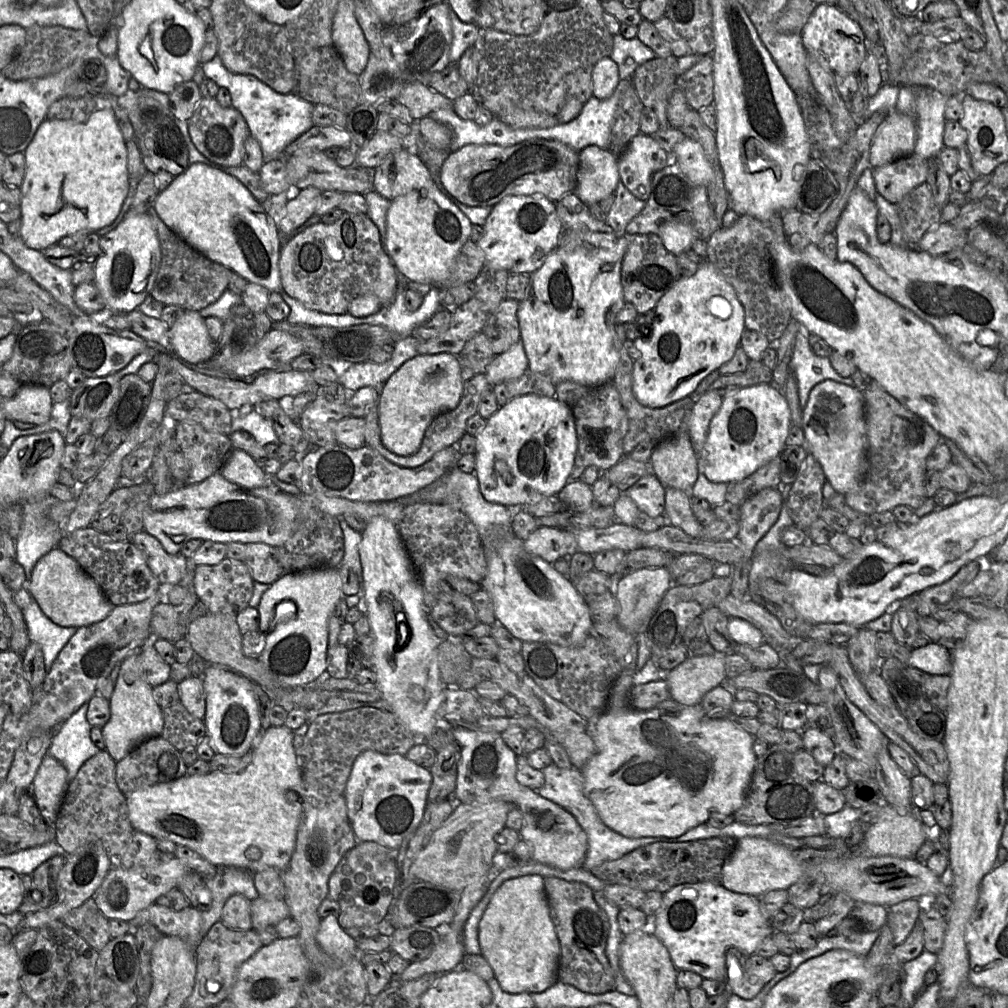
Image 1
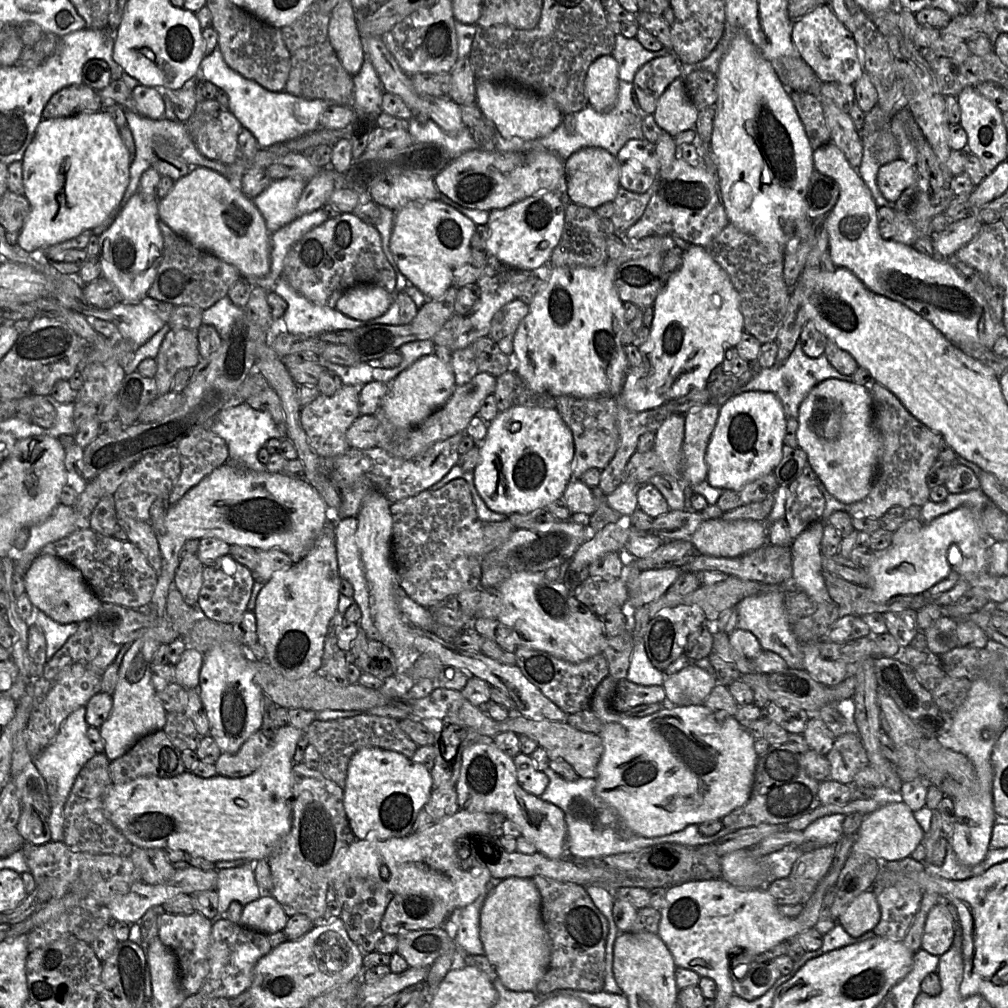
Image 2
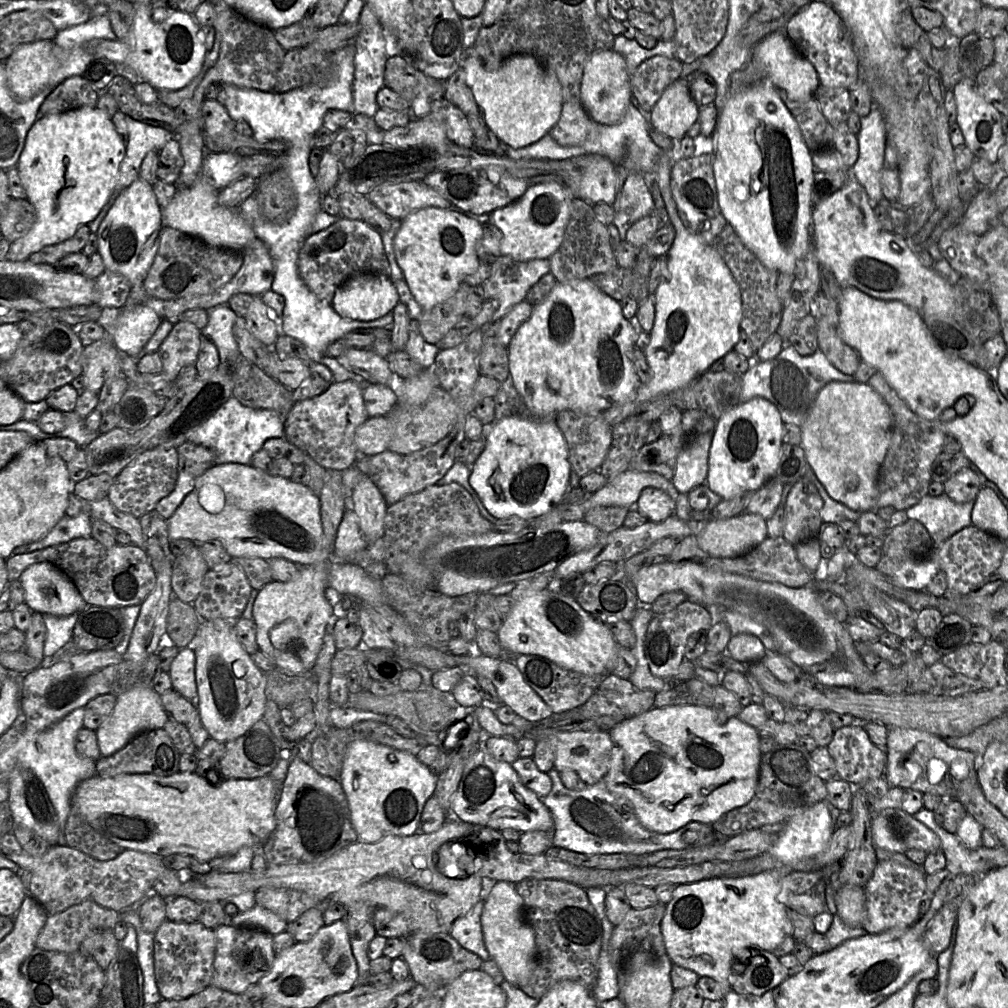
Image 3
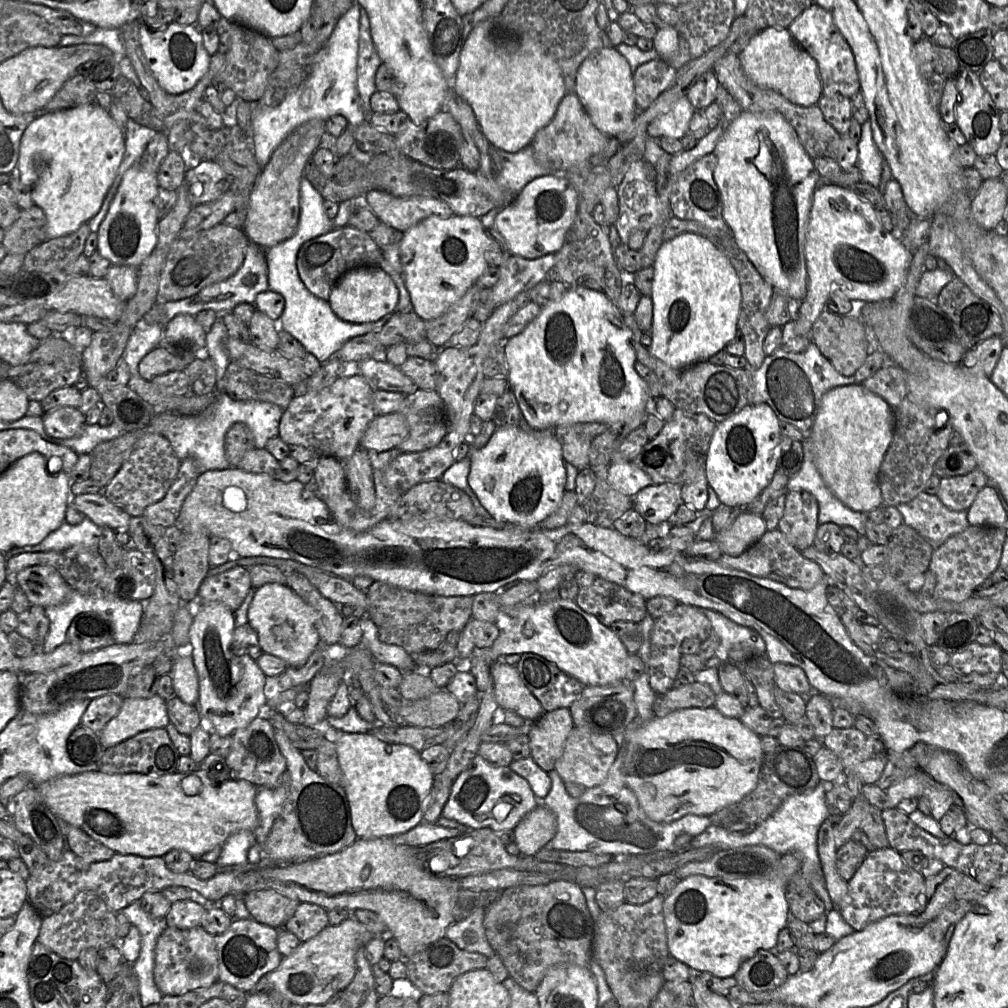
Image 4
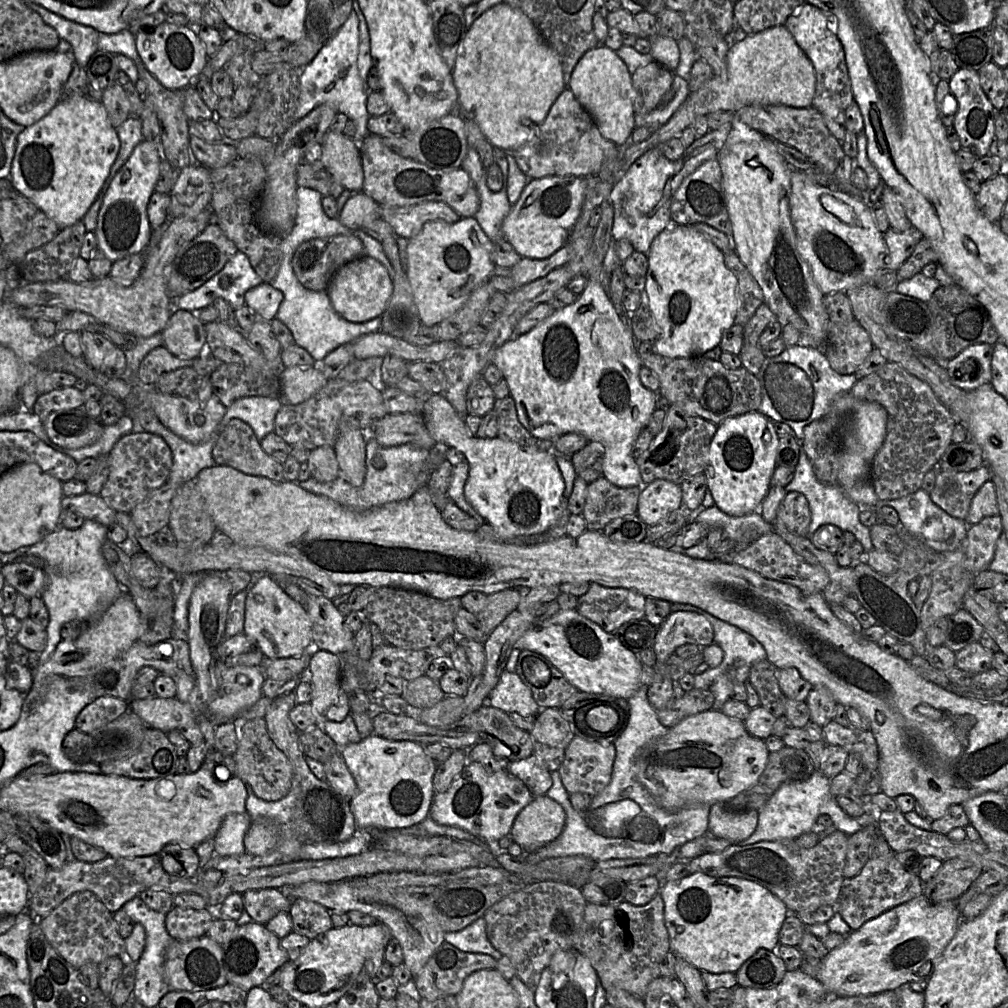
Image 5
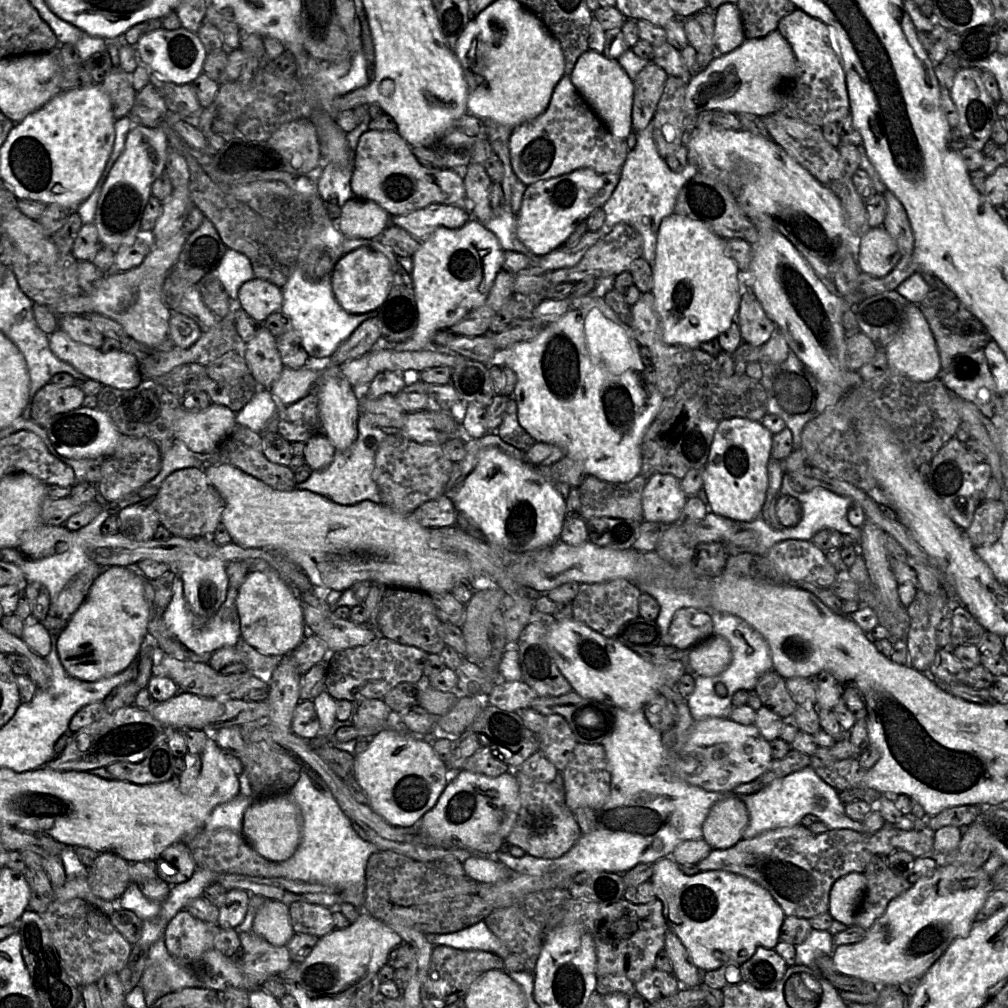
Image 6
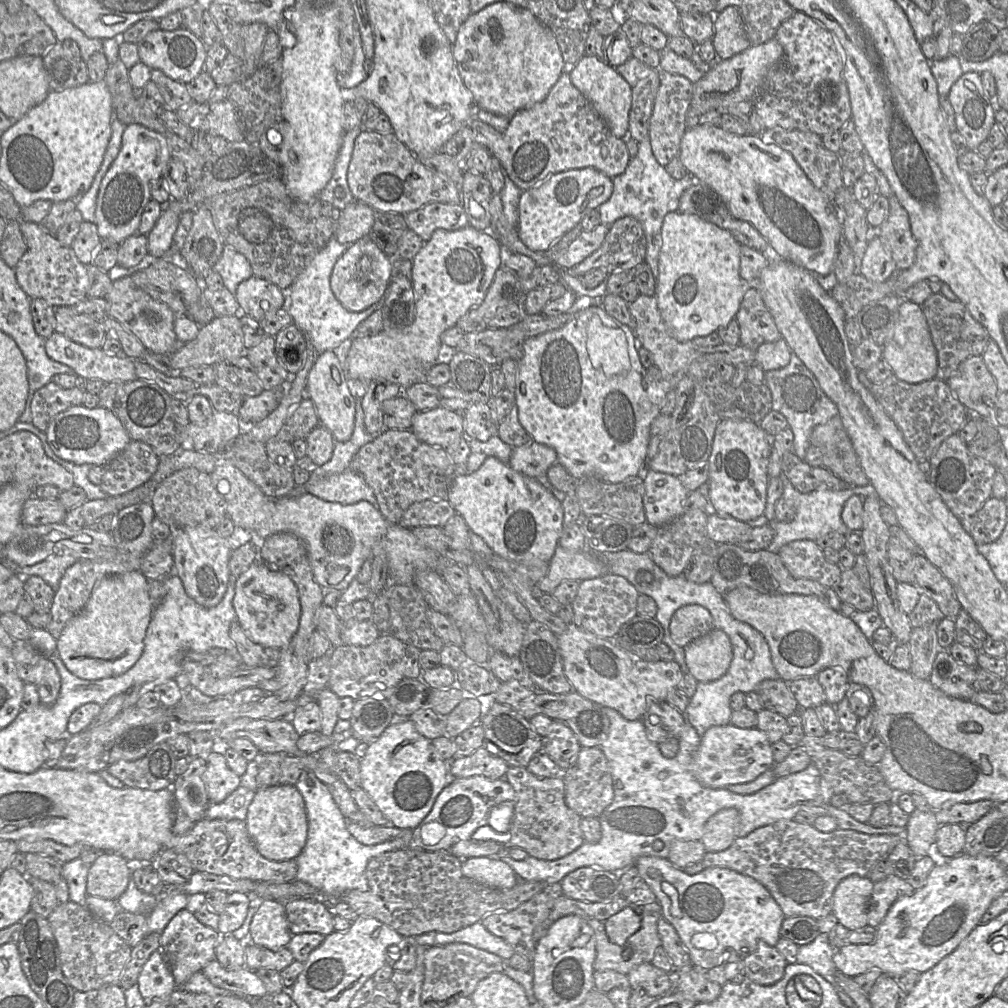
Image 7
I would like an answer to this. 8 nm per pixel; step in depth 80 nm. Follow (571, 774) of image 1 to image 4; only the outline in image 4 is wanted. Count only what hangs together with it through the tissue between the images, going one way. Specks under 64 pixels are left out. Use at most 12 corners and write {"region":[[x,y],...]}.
{"region":[[555,769],[540,801],[555,814],[548,849],[614,856],[674,851],[711,825],[687,814],[659,823],[622,775],[574,798]]}

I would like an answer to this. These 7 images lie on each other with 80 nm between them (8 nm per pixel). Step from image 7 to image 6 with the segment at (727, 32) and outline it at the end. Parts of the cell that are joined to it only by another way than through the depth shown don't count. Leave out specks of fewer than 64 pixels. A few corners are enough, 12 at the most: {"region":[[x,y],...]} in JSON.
{"region":[[733,3],[715,13],[715,53],[728,54],[746,40]]}

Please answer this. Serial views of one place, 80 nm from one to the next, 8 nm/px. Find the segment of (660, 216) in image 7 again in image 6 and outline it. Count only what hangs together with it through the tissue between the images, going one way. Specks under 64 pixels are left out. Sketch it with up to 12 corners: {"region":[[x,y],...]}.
{"region":[[653,119],[603,204],[606,235],[628,223],[653,267],[659,227],[698,171],[673,172],[656,148]]}

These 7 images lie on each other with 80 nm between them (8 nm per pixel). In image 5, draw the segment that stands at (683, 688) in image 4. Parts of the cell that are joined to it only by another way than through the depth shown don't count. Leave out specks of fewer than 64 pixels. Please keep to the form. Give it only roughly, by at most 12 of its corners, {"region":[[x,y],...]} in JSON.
{"region":[[693,688],[657,711],[671,728],[687,716],[711,709],[710,691]]}

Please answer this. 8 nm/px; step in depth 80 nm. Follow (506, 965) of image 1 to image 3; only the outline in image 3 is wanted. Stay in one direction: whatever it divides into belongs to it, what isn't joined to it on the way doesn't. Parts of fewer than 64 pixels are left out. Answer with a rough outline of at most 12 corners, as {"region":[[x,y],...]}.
{"region":[[494,882],[481,926],[504,978],[526,984],[535,932],[515,883]]}

